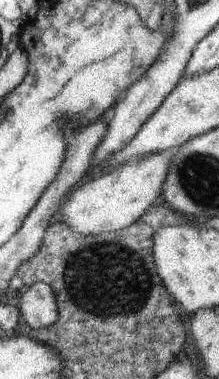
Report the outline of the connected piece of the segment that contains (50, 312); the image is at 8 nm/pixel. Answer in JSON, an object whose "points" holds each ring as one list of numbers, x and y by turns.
{"points":[[38,282,30,287,20,297,22,317,32,330,48,328,59,319,56,295,48,283]]}

